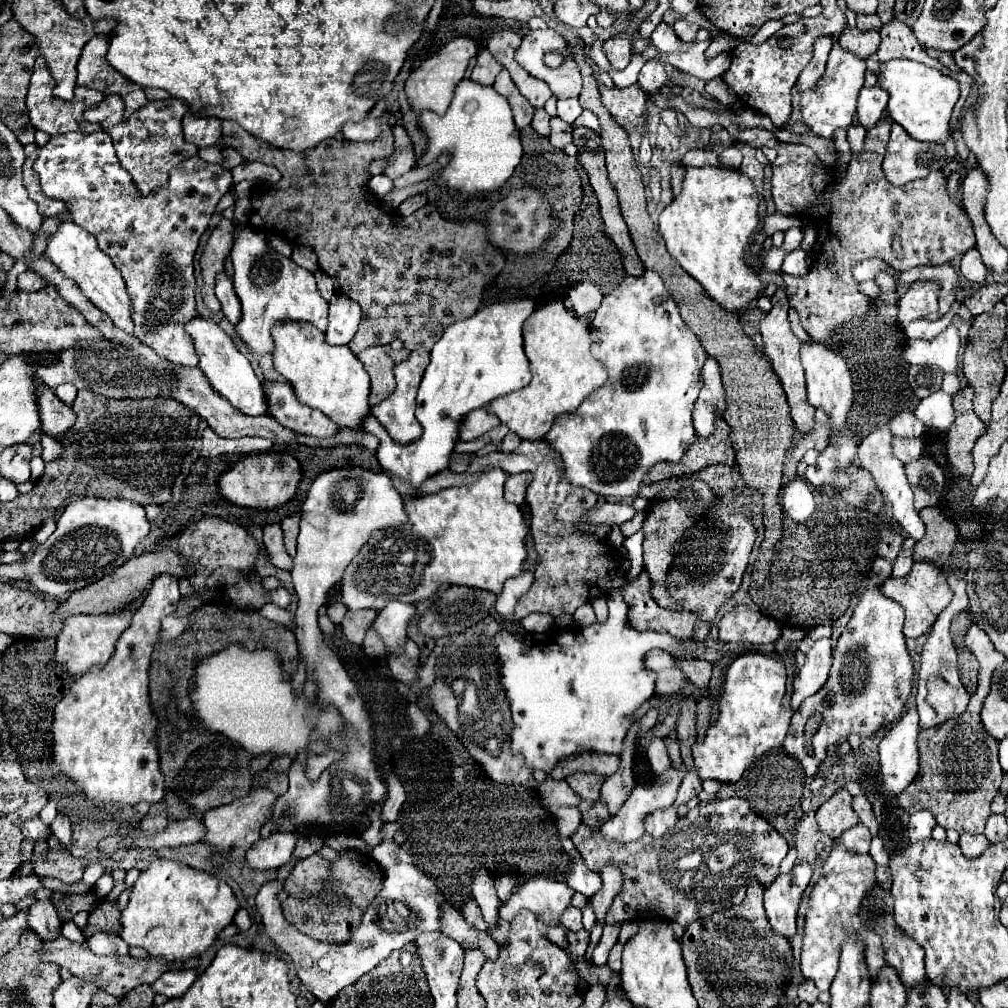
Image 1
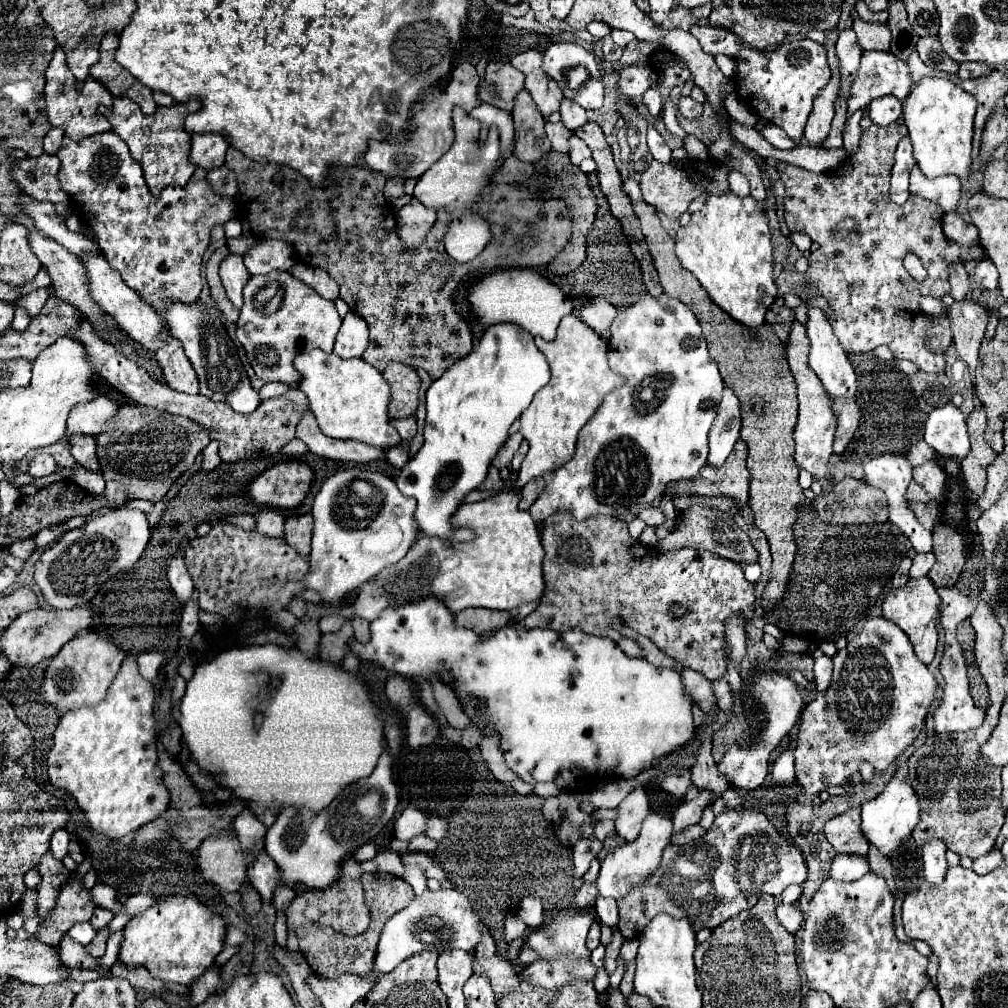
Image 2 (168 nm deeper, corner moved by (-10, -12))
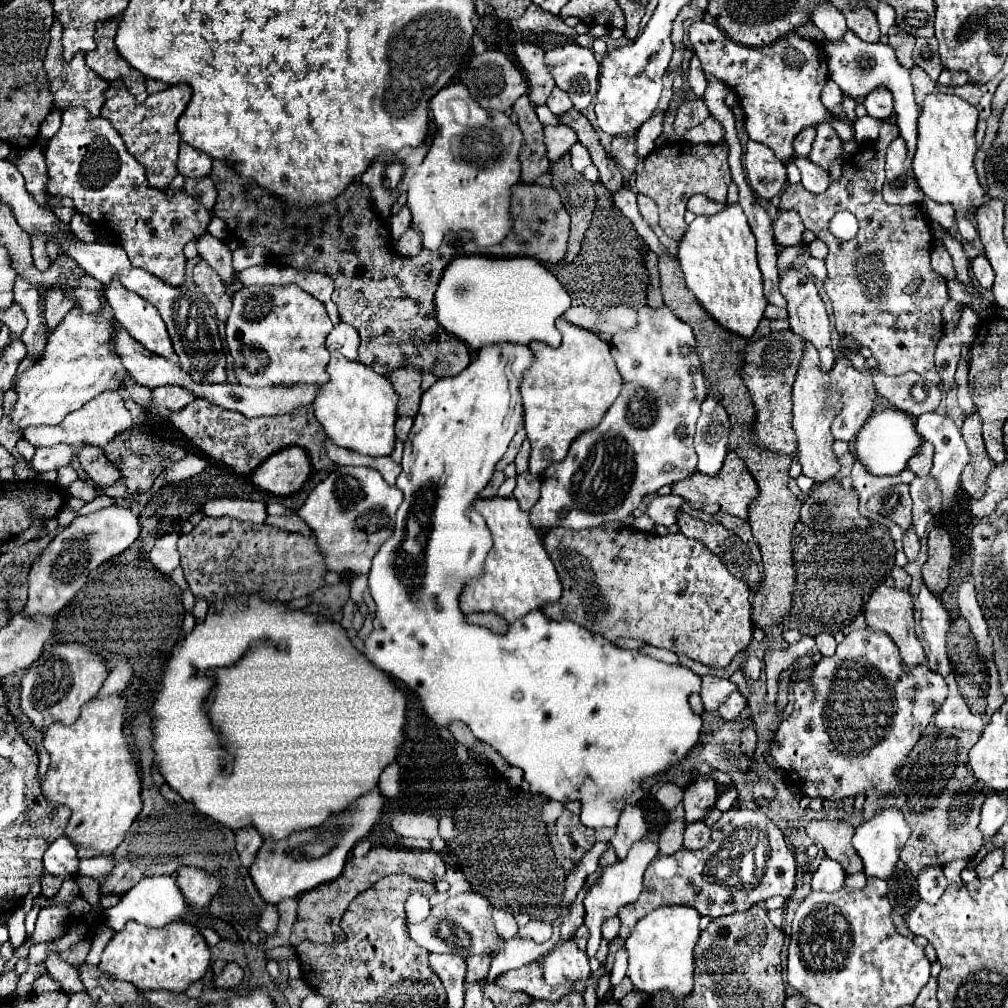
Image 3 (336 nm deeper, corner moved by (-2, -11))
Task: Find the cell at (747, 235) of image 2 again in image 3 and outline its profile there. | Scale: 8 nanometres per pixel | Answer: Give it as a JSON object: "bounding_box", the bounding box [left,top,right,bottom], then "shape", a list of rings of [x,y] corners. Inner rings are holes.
{"bounding_box":[677,205,763,337],"shape":[[[727,205],[711,217],[697,217],[679,243],[677,253],[687,287],[703,309],[725,329],[739,337],[751,337],[763,319],[763,279],[755,255],[755,235],[747,225],[741,207]]]}

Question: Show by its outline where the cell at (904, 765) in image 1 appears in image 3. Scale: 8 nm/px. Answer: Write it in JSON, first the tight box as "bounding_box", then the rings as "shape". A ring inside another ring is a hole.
{"bounding_box":[853,809,909,879],"shape":[[[883,809],[879,811],[871,821],[861,823],[855,829],[853,835],[853,847],[859,853],[859,857],[863,859],[863,867],[865,867],[865,875],[867,877],[879,877],[879,879],[889,879],[895,871],[895,865],[899,861],[899,853],[903,849],[903,845],[909,839],[909,825],[903,819],[899,809]]]}

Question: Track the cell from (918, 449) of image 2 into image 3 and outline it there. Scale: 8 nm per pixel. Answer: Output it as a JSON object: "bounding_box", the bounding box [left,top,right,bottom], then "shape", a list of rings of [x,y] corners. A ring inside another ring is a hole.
{"bounding_box":[909,443,933,477],"shape":[[[923,443],[919,453],[911,457],[909,461],[909,469],[917,475],[917,477],[929,477],[929,471],[931,471],[931,463],[933,463],[933,445],[931,443]]]}

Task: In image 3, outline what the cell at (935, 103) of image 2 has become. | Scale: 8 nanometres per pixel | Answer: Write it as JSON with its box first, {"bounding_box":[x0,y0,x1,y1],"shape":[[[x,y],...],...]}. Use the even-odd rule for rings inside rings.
{"bounding_box":[913,93,987,241],"shape":[[[945,93],[927,95],[923,101],[923,111],[919,115],[919,143],[917,143],[917,151],[913,157],[913,171],[915,171],[915,177],[917,177],[923,193],[937,203],[953,205],[959,231],[963,231],[963,239],[967,239],[967,241],[973,241],[977,237],[971,233],[973,231],[971,219],[973,219],[975,211],[987,201],[985,189],[979,185],[979,179],[977,179],[977,173],[973,167],[973,157],[977,151],[975,125],[977,125],[977,109],[973,109],[973,105],[969,105],[967,101],[961,101],[957,95],[945,95]]]}

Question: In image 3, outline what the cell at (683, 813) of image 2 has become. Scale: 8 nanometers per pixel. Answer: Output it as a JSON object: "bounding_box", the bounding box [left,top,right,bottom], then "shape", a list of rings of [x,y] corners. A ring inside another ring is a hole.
{"bounding_box":[659,821,685,855],"shape":[[[685,821],[669,823],[659,835],[659,853],[673,855],[679,849],[683,849],[683,833],[685,833]]]}

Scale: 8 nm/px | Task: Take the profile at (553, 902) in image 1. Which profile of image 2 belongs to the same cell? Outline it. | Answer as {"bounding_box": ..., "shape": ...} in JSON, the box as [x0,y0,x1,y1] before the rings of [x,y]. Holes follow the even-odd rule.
{"bounding_box":[527,910,595,960],"shape":[[[557,910],[541,928],[533,928],[527,936],[527,944],[541,958],[549,960],[561,954],[589,958],[591,952],[585,946],[585,938],[593,920],[595,916],[591,910]]]}

